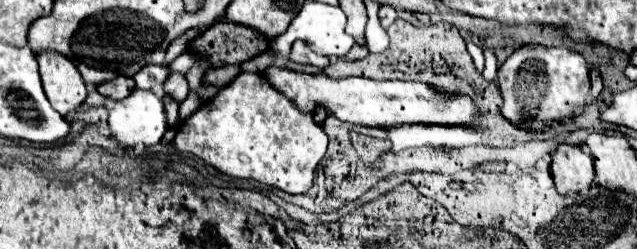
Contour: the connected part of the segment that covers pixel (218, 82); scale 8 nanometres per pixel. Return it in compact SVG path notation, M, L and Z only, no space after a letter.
M222 66L222 68L216 68L216 70L208 70L204 74L204 80L206 84L212 84L212 86L218 86L218 88L224 88L226 84L230 84L236 76L240 74L240 66Z

